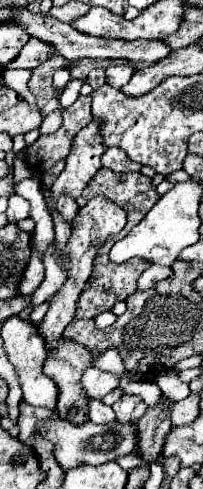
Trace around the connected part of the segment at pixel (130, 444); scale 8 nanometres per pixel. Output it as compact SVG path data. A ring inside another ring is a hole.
M59 417L53 421L45 423L45 439L55 445L55 459L57 463L67 471L79 465L103 465L109 461L115 461L121 455L137 455L139 445L137 445L137 423L105 423L105 425L95 425L87 421L85 425L73 425L65 423Z

